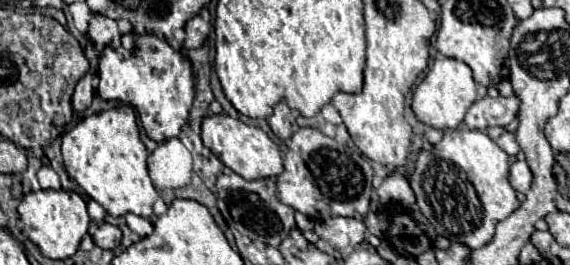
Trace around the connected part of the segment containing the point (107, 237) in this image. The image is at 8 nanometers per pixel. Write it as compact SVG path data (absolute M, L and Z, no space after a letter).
M104 223L94 231L92 237L100 249L116 249L122 241L122 231L110 223Z

